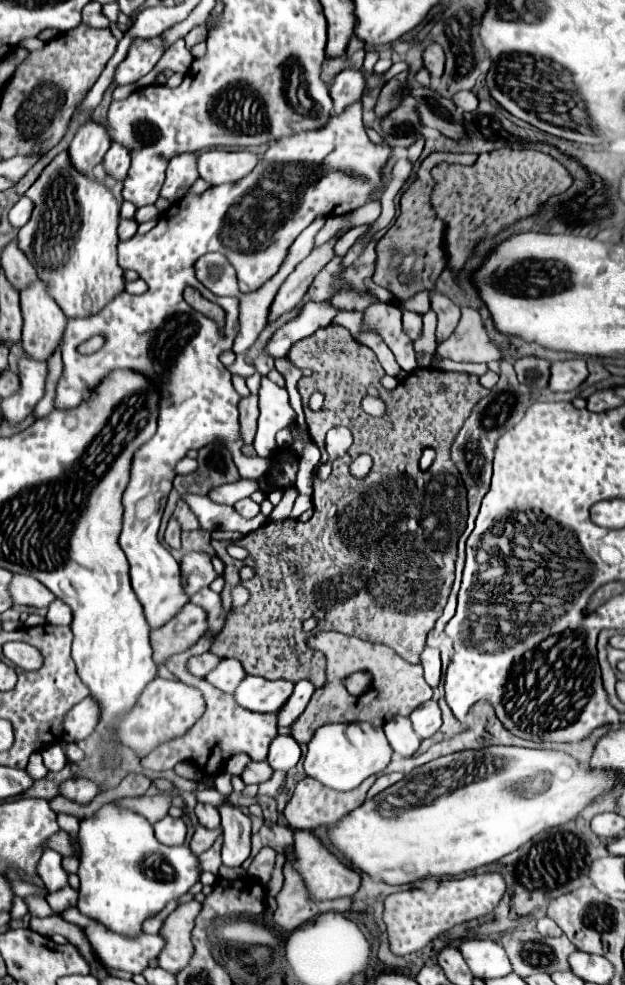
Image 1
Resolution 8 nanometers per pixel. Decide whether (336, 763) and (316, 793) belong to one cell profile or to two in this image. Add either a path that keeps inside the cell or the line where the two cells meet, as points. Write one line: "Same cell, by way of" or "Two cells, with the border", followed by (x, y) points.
Two cells, with the border (307, 777), (314, 778), (314, 780), (332, 790), (347, 792), (357, 788), (366, 778), (377, 775)

